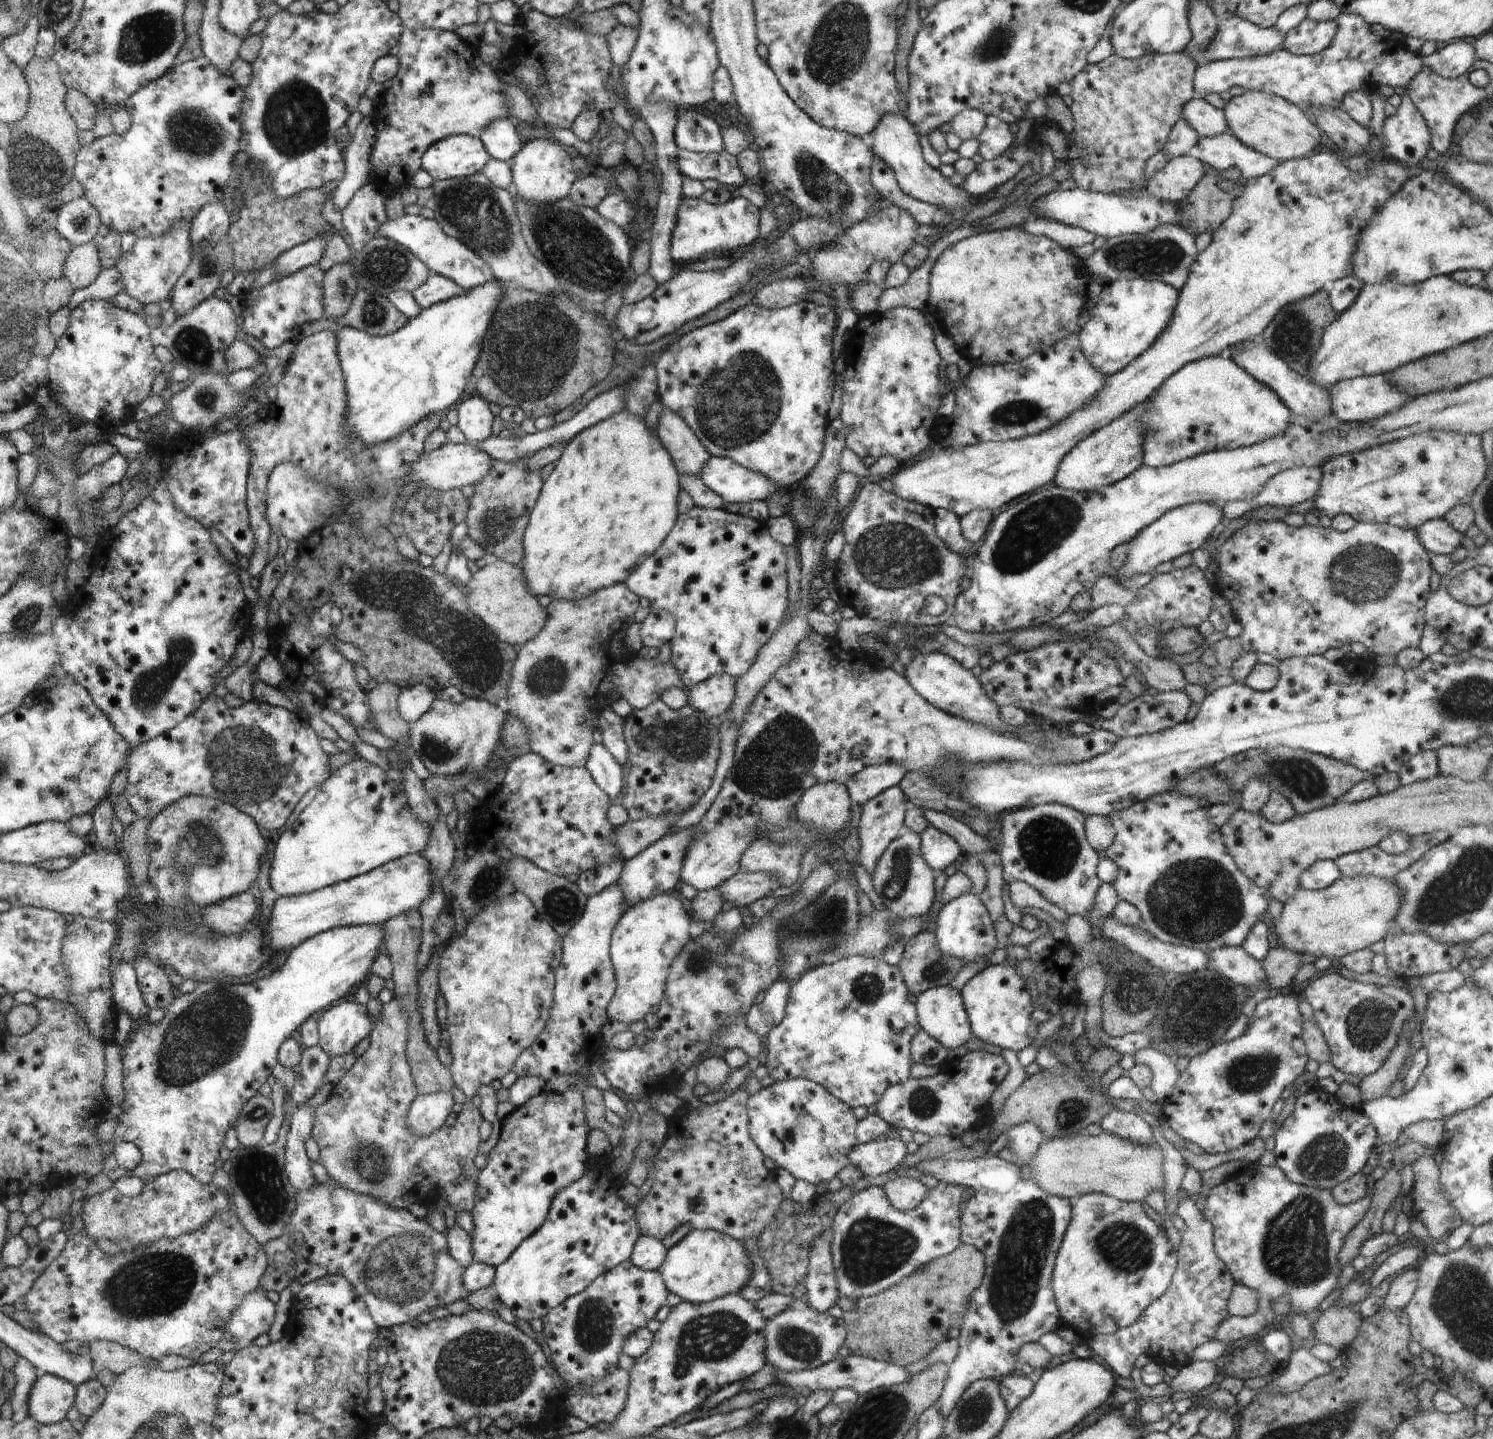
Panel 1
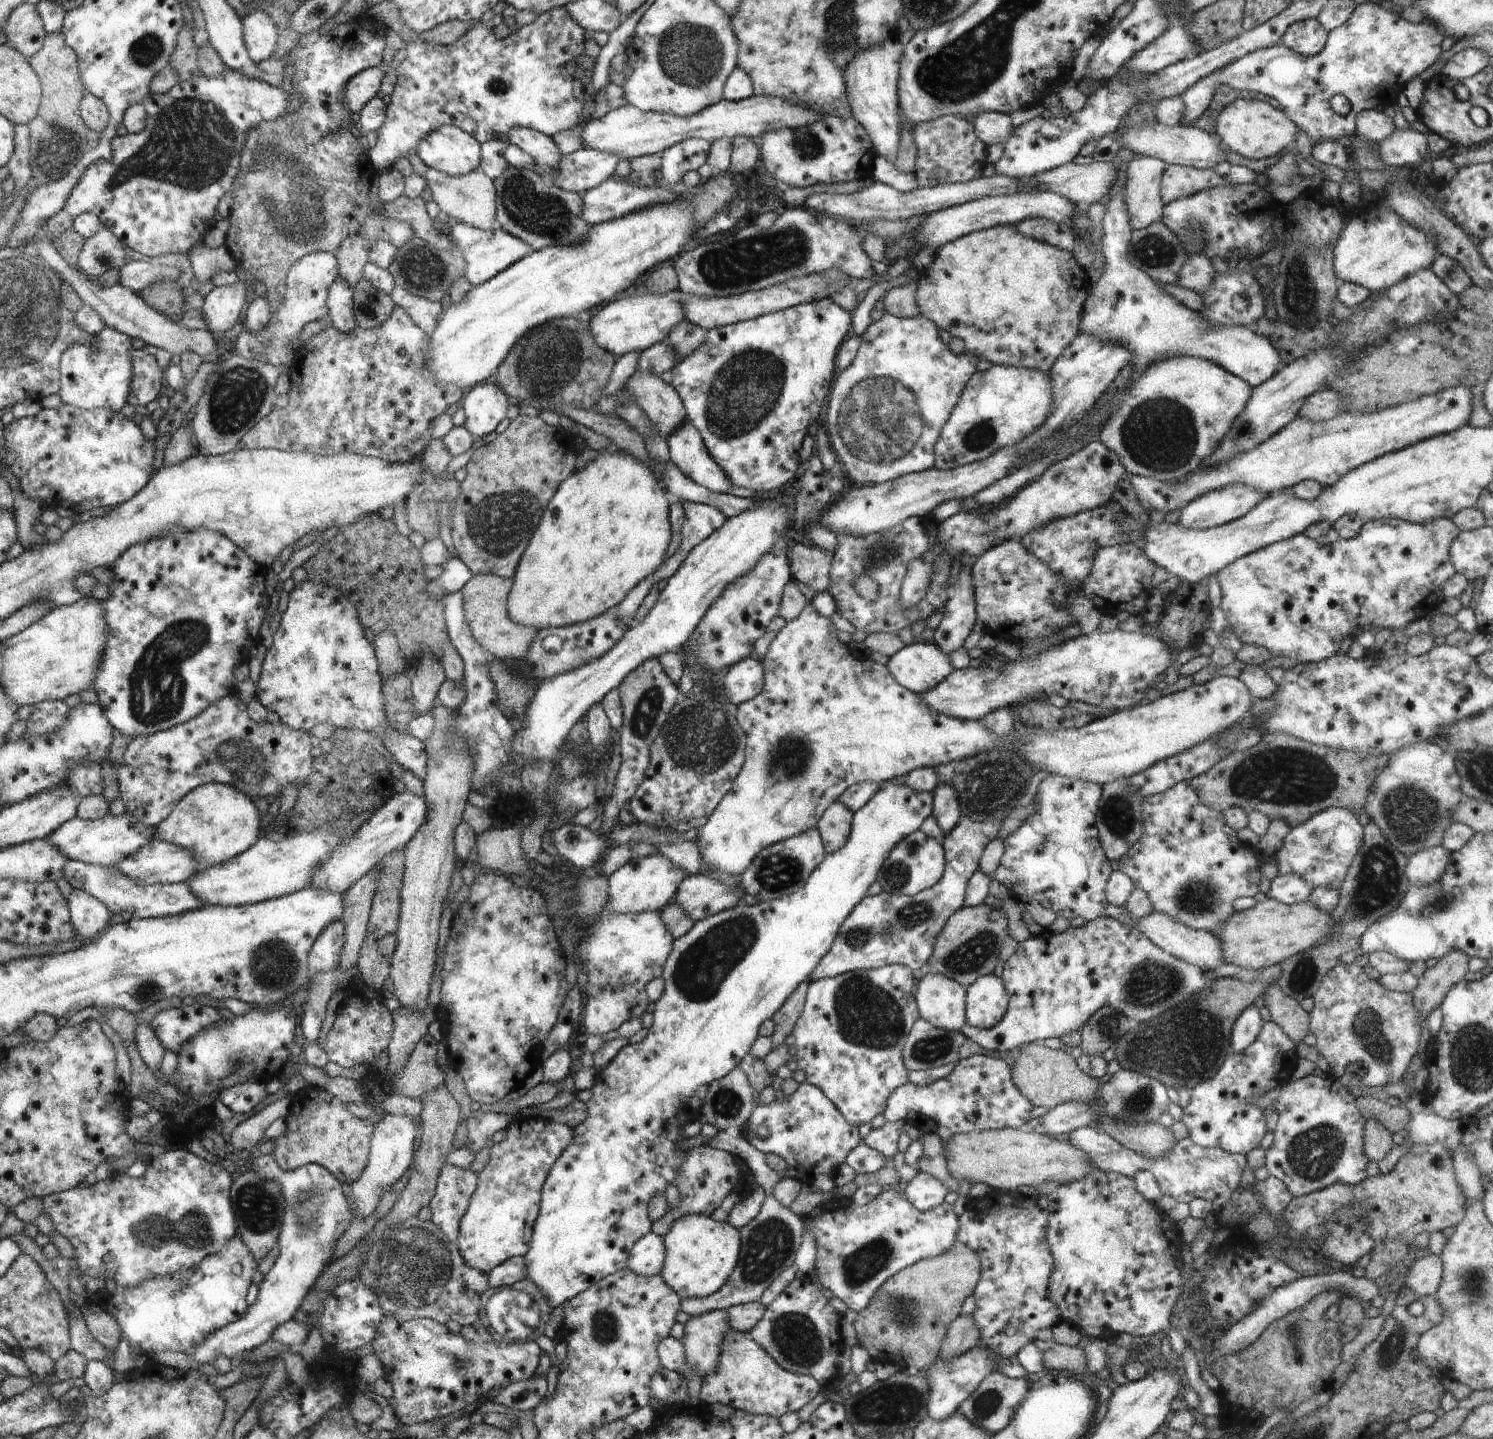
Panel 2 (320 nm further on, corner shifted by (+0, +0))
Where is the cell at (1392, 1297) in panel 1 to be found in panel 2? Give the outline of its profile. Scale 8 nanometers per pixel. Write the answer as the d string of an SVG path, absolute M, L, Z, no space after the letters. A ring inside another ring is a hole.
M1440 1256L1416 1258L1407 1271L1405 1287L1416 1296L1434 1295L1442 1280L1443 1264Z

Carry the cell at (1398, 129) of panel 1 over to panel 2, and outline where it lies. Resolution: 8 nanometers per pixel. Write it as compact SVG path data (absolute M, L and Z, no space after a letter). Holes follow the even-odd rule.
M1395 129L1390 136L1379 142L1379 155L1390 167L1420 164L1431 157L1427 135L1413 131Z

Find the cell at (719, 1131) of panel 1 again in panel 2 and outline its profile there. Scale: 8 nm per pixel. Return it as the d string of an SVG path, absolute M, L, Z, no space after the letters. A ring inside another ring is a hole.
M707 1144L692 1148L687 1160L680 1165L679 1174L674 1182L680 1192L680 1204L676 1208L669 1208L660 1220L653 1222L654 1234L663 1237L671 1230L672 1223L687 1214L711 1216L724 1198L735 1189L736 1184L732 1184L732 1182L738 1182L738 1186L741 1186L740 1201L743 1201L756 1188L755 1184L750 1184L748 1172L745 1170L745 1173L742 1174L741 1164L738 1164L736 1158L732 1154L728 1154L728 1151L715 1149Z

